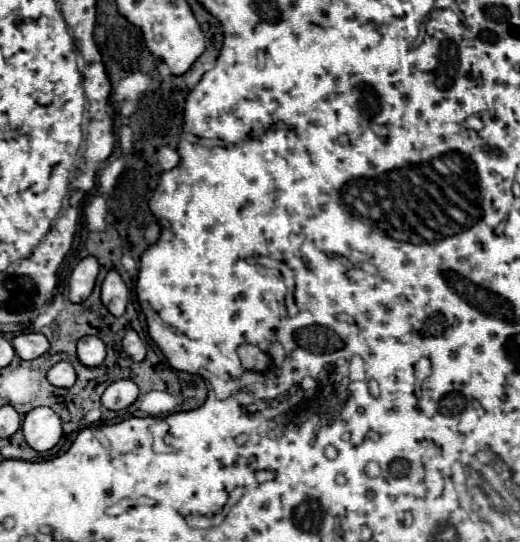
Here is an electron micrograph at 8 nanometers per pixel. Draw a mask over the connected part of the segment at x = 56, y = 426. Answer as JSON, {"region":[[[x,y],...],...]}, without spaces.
{"region":[[[34,408],[26,414],[22,432],[28,446],[38,452],[44,452],[58,444],[62,436],[62,420],[52,408]]]}

